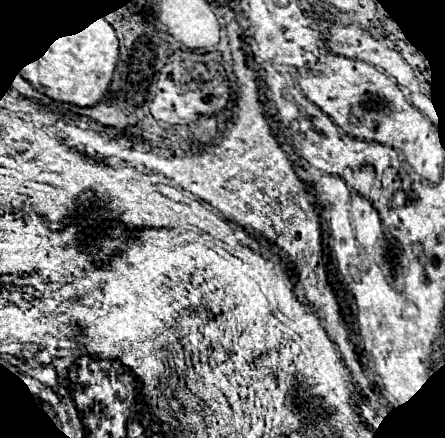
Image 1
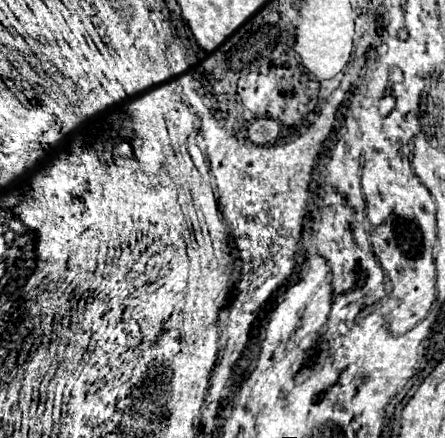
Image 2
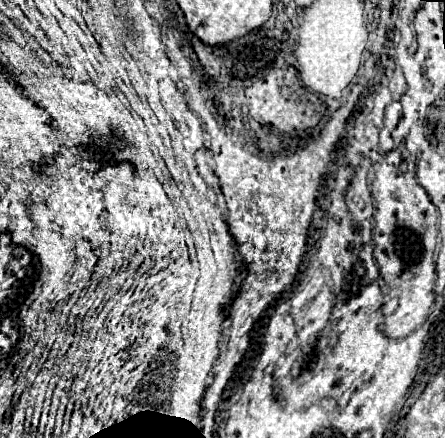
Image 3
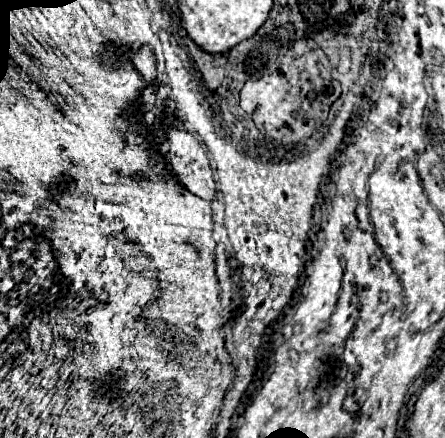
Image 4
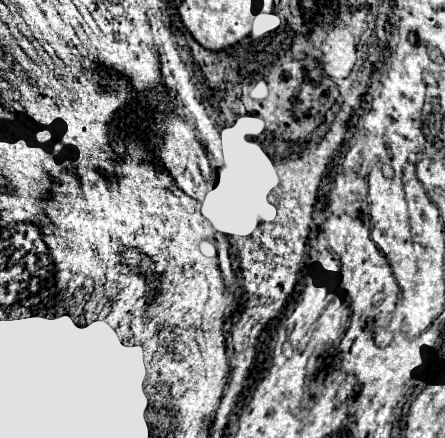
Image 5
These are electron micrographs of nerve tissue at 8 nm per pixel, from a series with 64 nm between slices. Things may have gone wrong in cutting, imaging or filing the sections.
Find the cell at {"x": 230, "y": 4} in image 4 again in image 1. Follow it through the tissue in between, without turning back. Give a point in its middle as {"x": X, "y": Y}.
{"x": 71, "y": 54}

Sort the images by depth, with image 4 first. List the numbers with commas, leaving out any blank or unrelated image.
4, 5, 1, 2, 3

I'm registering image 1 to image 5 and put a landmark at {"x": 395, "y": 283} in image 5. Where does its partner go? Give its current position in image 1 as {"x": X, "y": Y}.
{"x": 392, "y": 148}

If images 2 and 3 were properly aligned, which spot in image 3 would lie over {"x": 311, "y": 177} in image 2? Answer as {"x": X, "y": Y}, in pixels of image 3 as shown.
{"x": 318, "y": 189}

